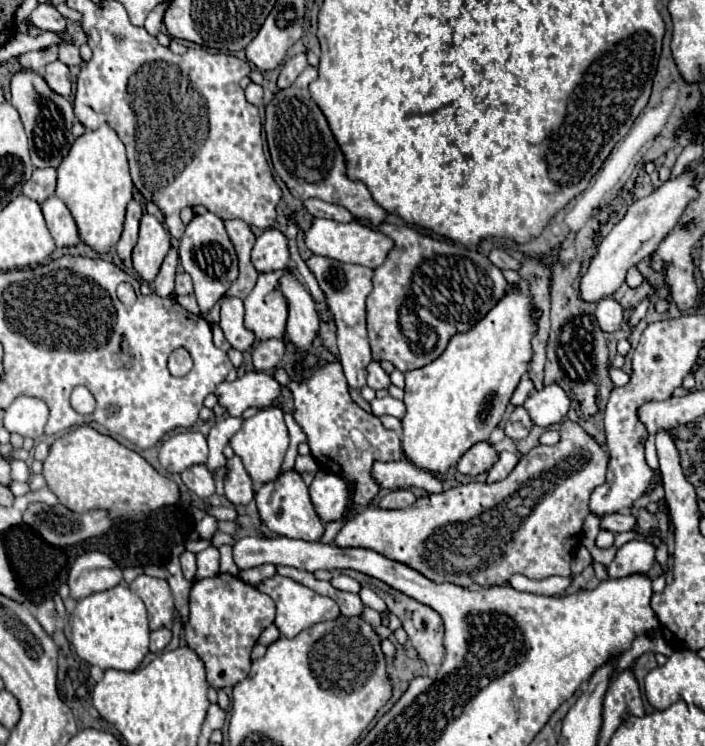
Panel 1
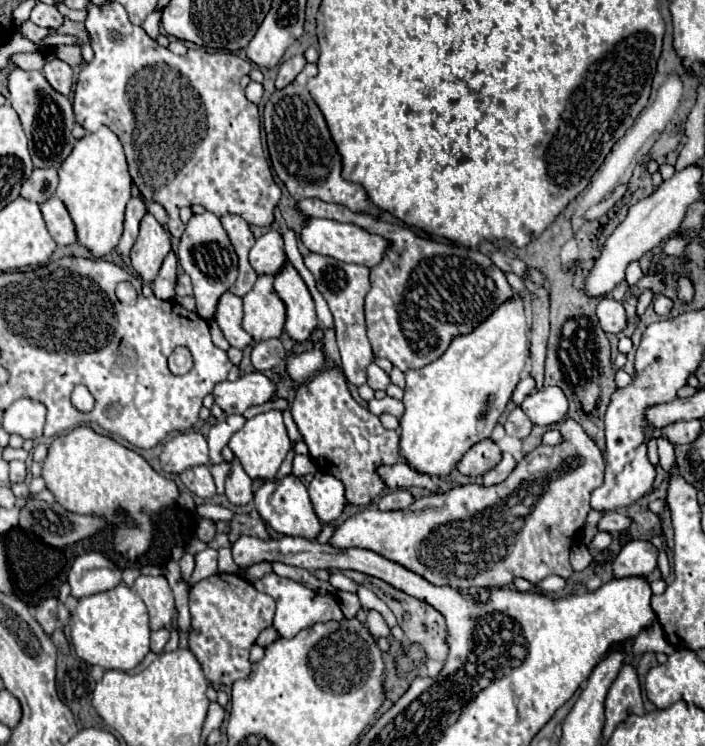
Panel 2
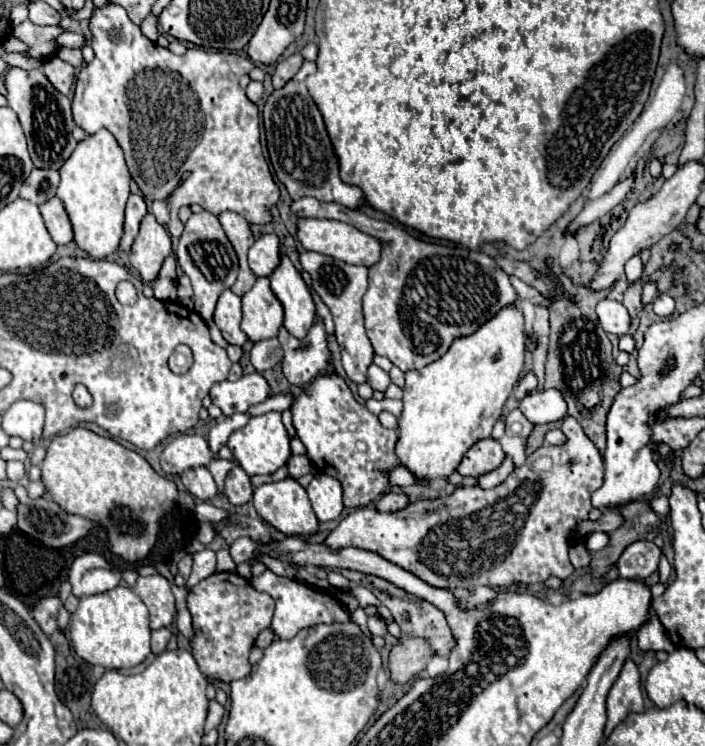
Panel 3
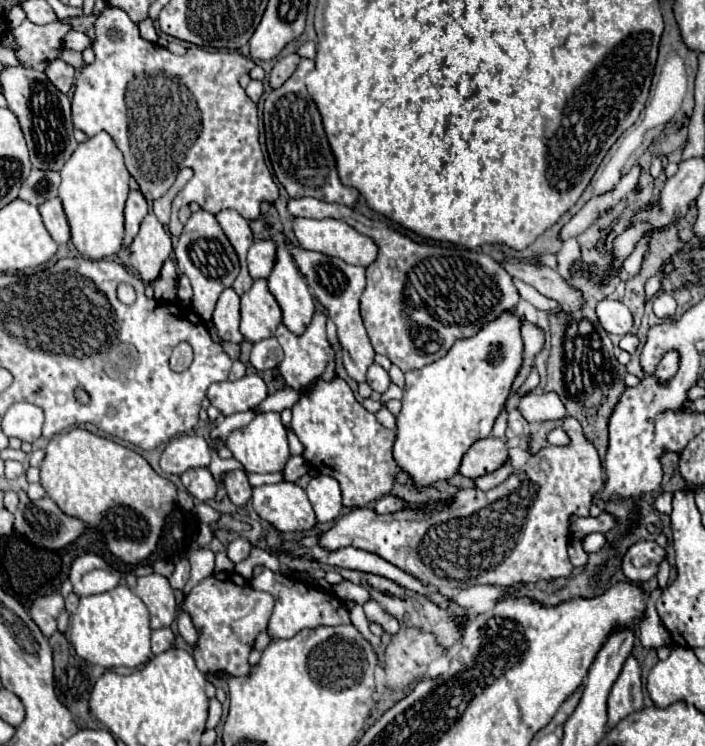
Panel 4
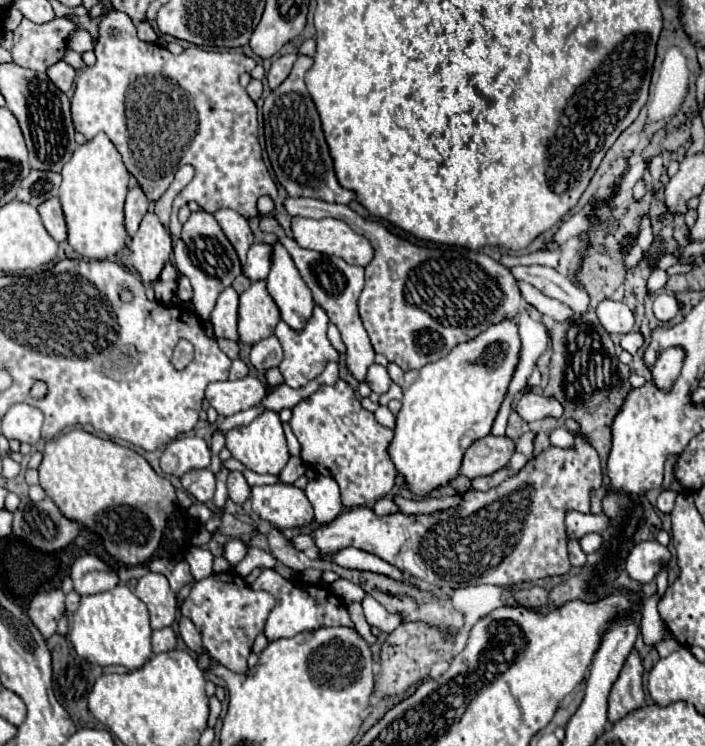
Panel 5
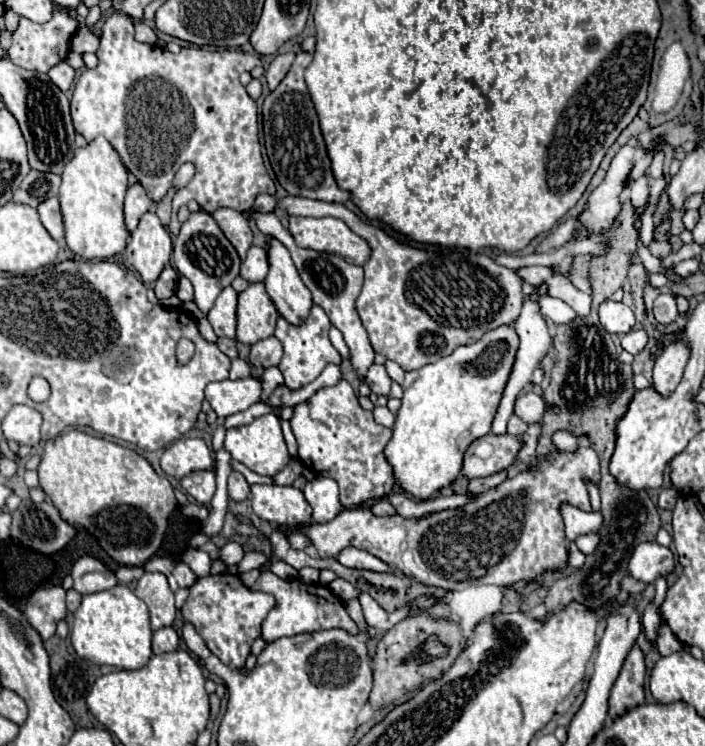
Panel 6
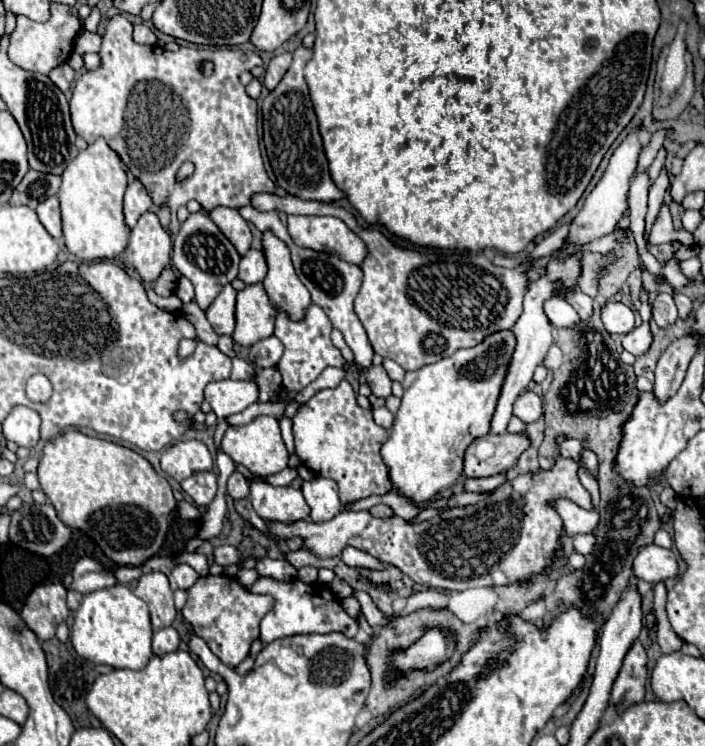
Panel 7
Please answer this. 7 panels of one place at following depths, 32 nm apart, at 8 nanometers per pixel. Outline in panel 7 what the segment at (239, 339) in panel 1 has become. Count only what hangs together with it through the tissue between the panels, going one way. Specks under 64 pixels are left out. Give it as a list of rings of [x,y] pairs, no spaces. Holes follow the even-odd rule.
[[[226,284],[206,310],[208,322],[218,334],[230,336],[234,332],[234,324],[236,324],[234,306],[236,306],[236,290],[232,288],[232,284]]]

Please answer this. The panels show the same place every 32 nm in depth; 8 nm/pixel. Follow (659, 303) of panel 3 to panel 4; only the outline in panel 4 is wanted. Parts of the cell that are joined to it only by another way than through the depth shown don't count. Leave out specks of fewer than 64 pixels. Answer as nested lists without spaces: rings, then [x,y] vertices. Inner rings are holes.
[[[658,294],[654,298],[654,314],[662,320],[668,320],[676,314],[676,300],[670,294]]]

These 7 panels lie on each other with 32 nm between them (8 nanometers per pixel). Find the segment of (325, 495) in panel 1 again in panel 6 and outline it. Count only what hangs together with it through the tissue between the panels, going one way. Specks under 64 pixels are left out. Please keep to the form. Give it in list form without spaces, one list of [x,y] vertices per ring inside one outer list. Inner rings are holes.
[[[314,478],[306,482],[302,492],[312,506],[314,522],[328,522],[344,510],[338,498],[338,484],[332,478]]]

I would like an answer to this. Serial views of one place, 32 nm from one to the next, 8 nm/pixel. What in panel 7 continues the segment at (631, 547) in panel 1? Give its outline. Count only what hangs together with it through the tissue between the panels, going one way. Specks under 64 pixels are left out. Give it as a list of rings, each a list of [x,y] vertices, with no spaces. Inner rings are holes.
[[[648,544],[634,560],[634,576],[646,582],[666,582],[678,576],[678,558],[672,550]]]

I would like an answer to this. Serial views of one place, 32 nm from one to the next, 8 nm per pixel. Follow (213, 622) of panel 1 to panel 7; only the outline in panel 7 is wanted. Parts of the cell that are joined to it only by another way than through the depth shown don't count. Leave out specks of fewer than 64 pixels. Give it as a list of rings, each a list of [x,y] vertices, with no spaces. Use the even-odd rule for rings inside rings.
[[[202,576],[190,590],[182,616],[192,624],[196,636],[206,640],[208,648],[230,668],[238,666],[250,650],[250,644],[260,636],[260,620],[272,610],[274,598],[252,594],[230,576]]]

